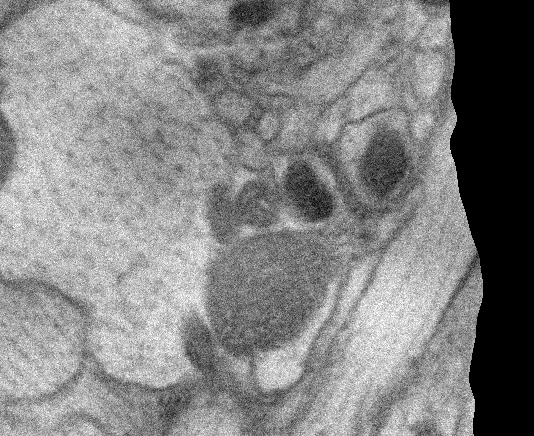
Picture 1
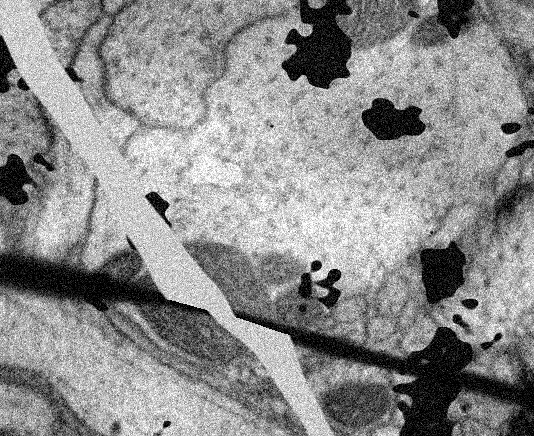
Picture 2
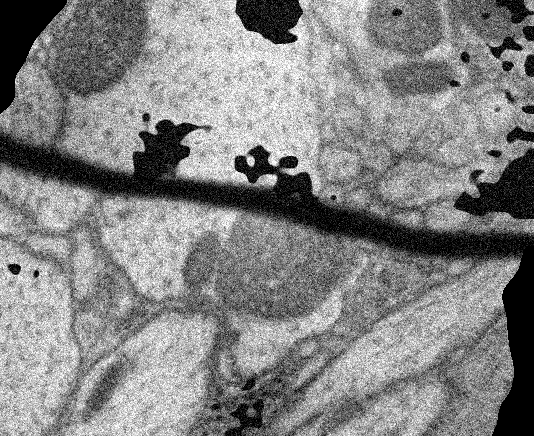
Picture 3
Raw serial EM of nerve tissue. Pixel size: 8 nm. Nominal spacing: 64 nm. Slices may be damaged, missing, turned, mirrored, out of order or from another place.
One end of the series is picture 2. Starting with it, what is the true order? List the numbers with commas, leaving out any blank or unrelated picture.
2, 1, 3

